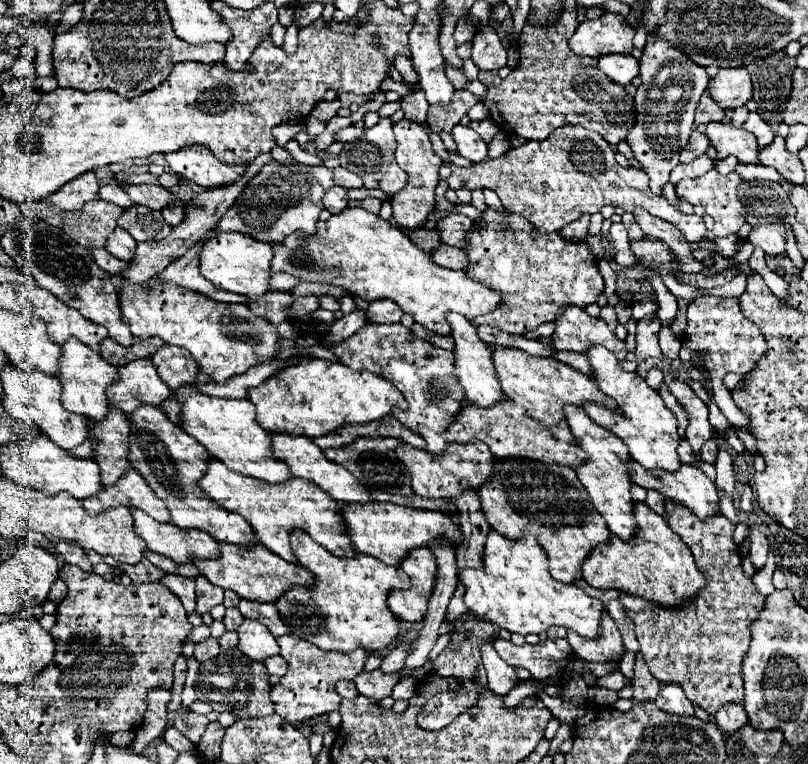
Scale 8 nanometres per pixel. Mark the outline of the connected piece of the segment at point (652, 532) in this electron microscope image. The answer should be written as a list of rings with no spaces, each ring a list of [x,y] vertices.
[[[634,501],[634,519],[636,531],[630,541],[610,535],[610,541],[590,551],[582,561],[582,579],[596,589],[620,589],[664,607],[692,599],[704,587],[704,575],[696,567],[688,545],[668,527],[662,515],[642,501]]]

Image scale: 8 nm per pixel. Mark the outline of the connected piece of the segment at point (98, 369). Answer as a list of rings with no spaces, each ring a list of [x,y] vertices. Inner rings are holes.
[[[70,337],[62,343],[62,355],[60,355],[60,369],[58,379],[62,385],[62,405],[78,415],[90,417],[90,419],[104,419],[108,411],[108,399],[106,399],[106,387],[112,377],[116,377],[116,367],[104,361],[96,351],[92,351],[88,345],[84,345],[80,339]]]

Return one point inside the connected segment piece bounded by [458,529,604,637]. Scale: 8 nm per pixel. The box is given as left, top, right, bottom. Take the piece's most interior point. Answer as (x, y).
(514, 591)

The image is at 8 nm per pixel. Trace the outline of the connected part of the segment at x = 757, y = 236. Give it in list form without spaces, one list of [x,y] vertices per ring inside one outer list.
[[[758,223],[752,225],[748,241],[754,247],[760,247],[766,255],[780,255],[786,253],[786,227],[782,223]]]

